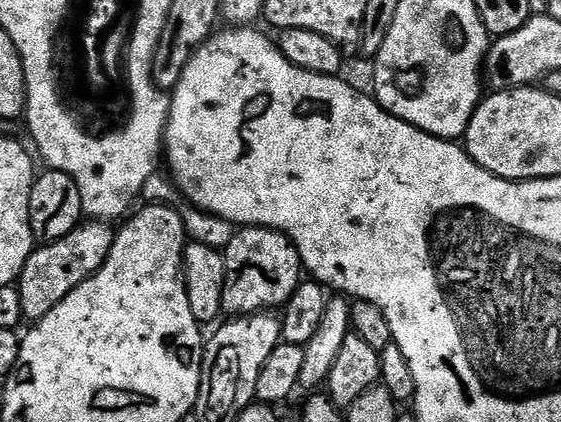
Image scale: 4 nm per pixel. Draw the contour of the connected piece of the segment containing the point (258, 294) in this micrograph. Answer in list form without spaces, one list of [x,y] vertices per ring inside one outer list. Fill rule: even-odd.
[[[241,227],[222,249],[224,289],[222,306],[229,317],[264,314],[279,309],[302,282],[300,255],[294,245],[273,228]]]

